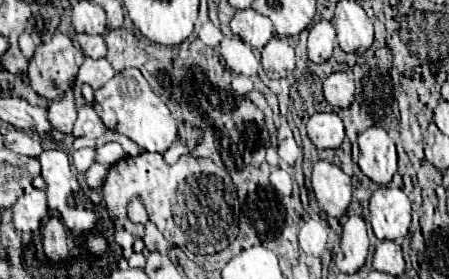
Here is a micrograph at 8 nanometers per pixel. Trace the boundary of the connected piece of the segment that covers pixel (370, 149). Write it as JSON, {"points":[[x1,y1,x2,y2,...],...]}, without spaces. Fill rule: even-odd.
{"points":[[372,126,358,134,358,166,376,184,388,184,396,174,396,146,384,128]]}

